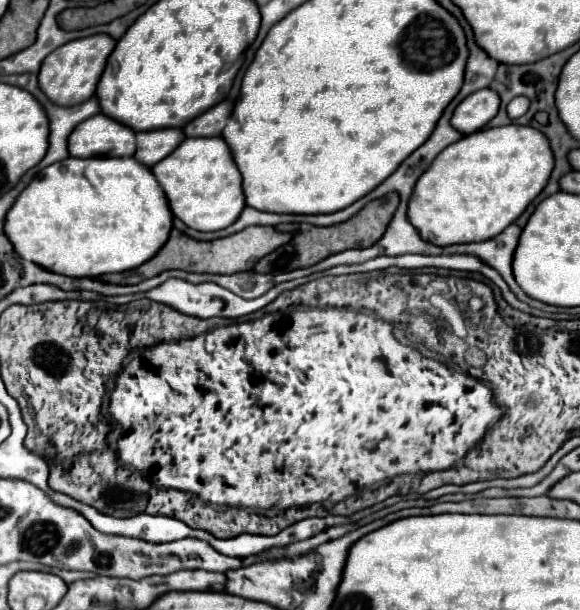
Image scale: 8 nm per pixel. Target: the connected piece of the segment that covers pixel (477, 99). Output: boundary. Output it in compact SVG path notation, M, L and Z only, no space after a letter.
M486 88L486 90L474 92L472 96L464 98L458 104L452 116L452 126L458 132L472 134L482 126L486 126L498 114L498 108L500 108L500 96L494 90Z

